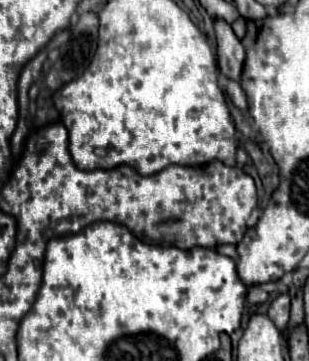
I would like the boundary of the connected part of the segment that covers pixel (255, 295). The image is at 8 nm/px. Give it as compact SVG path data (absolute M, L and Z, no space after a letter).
M250 286L248 292L246 292L246 302L250 304L262 304L268 300L268 292L262 290L260 286Z

